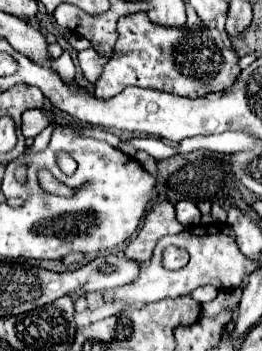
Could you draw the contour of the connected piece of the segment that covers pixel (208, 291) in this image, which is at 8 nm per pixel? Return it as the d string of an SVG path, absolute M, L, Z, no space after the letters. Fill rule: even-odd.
M203 286L203 288L197 288L197 290L193 290L191 293L191 298L193 298L195 302L199 302L199 304L209 302L209 300L213 300L213 298L215 298L215 288L213 288L213 286Z

